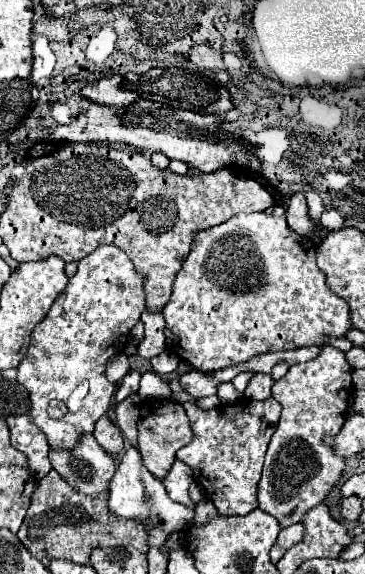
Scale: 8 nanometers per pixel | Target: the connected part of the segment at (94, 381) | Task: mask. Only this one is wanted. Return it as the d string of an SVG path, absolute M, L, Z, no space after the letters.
M101 245L79 261L79 271L75 277L69 279L69 285L55 299L55 305L49 309L47 317L33 329L29 351L17 367L17 381L29 393L29 417L47 435L49 447L73 449L83 435L93 433L95 421L107 413L115 385L107 381L105 365L109 357L121 351L121 343L127 343L129 331L135 323L139 323L139 317L145 309L143 285L145 277L135 271L125 251L115 245Z

